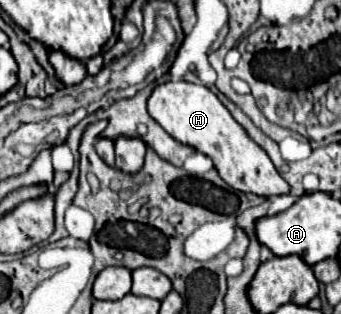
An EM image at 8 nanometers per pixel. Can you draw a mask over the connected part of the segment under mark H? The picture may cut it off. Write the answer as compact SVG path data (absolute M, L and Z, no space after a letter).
M183 79L157 85L147 101L147 109L149 115L173 139L191 145L199 153L207 155L219 171L221 179L229 183L229 187L243 193L255 193L261 197L289 193L287 181L279 175L269 155L245 133L245 129L233 119L233 115L225 109L217 95L211 93L205 85L187 83Z

